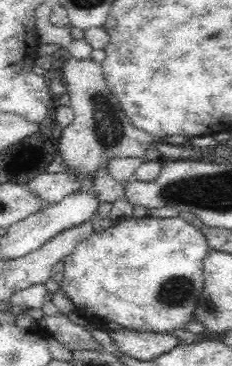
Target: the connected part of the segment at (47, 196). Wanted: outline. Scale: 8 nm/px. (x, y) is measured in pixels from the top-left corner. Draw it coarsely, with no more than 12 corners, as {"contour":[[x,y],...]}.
{"contour":[[67,172],[38,174],[26,186],[47,205],[83,187]]}

